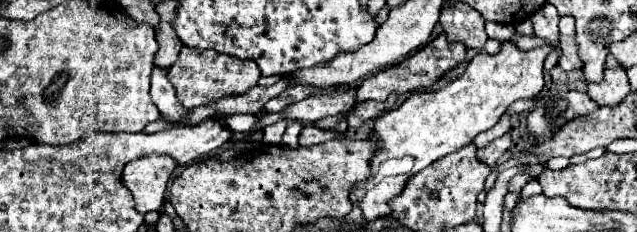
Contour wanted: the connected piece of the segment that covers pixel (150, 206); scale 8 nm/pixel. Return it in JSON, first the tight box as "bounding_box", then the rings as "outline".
{"bounding_box":[123,155,177,213],"outline":[[[149,155],[135,159],[123,169],[123,185],[131,191],[137,213],[159,211],[165,201],[165,191],[177,163],[165,155]]]}

